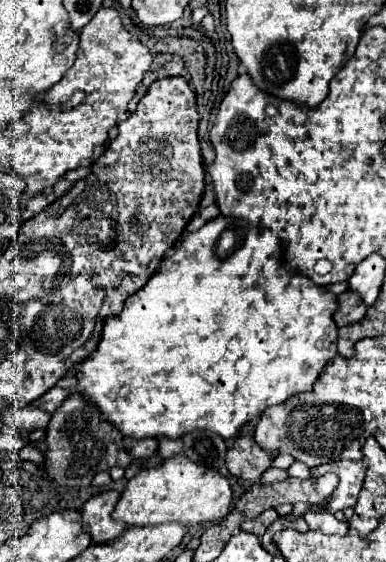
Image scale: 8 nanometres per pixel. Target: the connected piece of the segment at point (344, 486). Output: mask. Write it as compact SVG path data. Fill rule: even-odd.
M339 460L339 462L329 462L329 464L321 464L317 468L311 468L311 476L323 476L327 472L335 472L339 476L339 484L337 490L331 494L331 498L325 500L325 506L307 505L305 503L297 503L294 505L290 514L285 518L294 520L298 516L305 513L307 510L314 510L315 512L329 512L335 514L337 510L343 508L353 508L357 502L357 494L361 490L363 478L365 478L365 466L363 462L351 462L351 460Z

